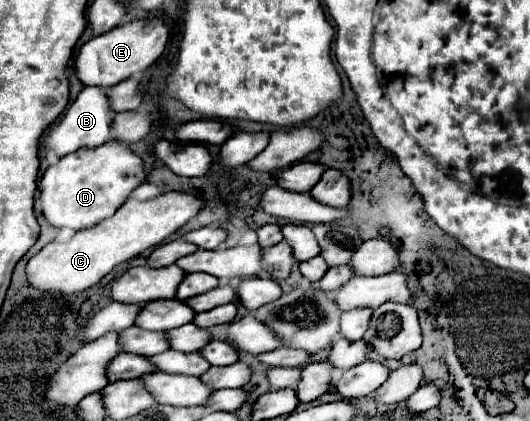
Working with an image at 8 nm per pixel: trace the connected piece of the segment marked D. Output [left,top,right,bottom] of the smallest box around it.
[41,141,145,231]

